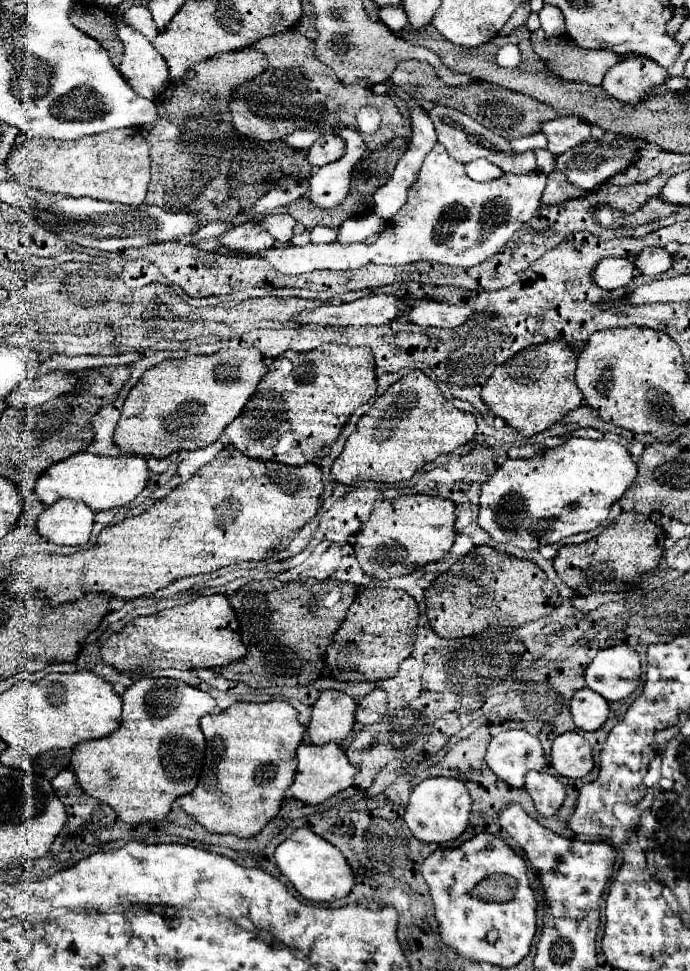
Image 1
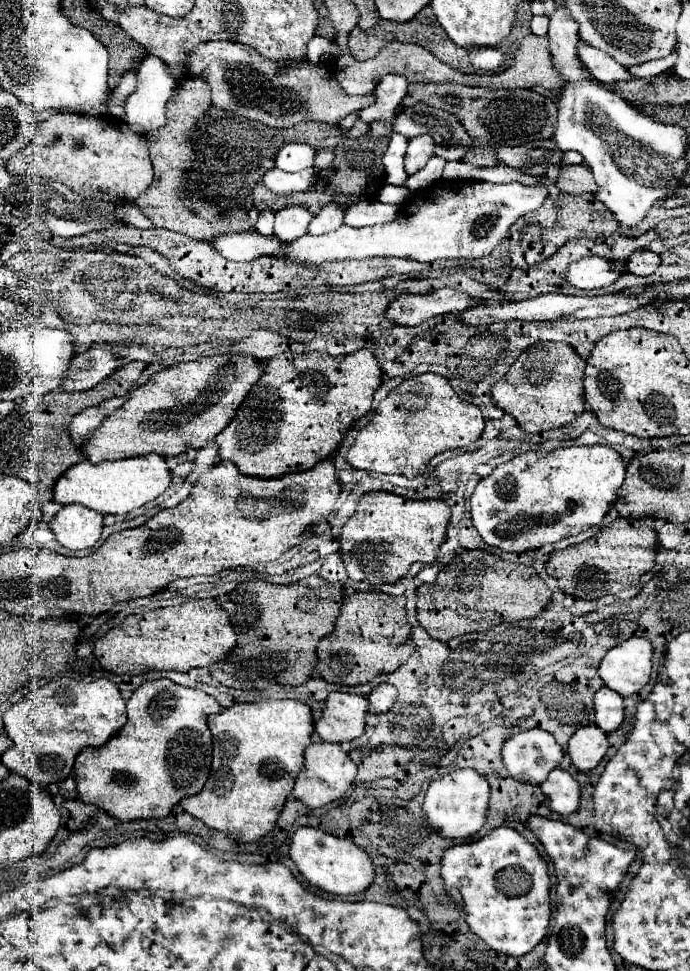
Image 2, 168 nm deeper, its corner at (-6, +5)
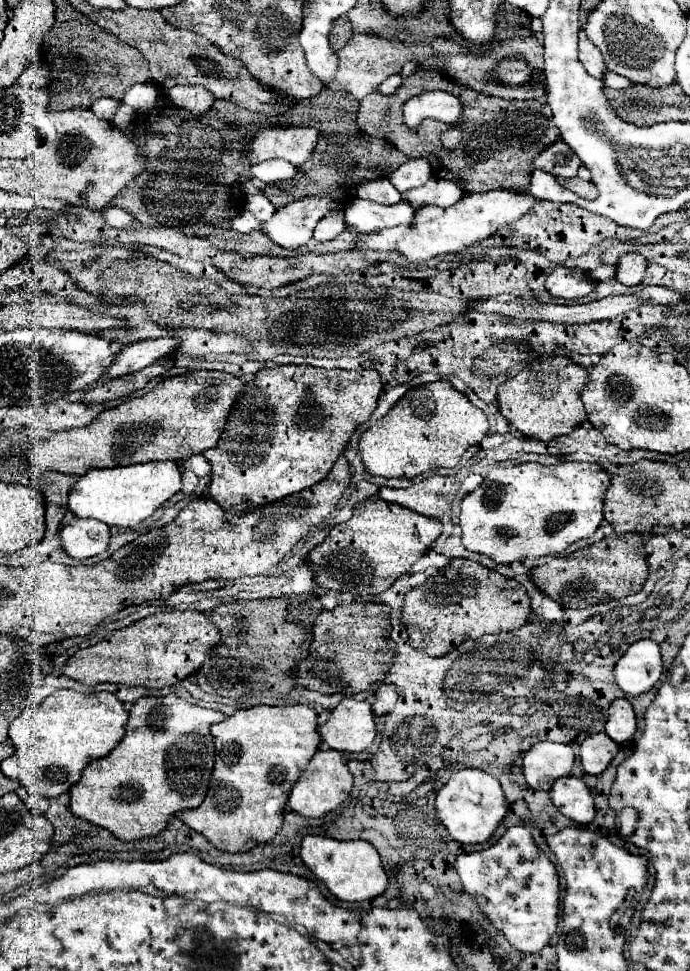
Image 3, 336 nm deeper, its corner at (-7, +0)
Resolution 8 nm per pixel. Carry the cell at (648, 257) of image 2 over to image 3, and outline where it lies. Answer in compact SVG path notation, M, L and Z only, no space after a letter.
M638 253L620 255L616 261L616 279L622 285L638 285L646 271L646 259Z

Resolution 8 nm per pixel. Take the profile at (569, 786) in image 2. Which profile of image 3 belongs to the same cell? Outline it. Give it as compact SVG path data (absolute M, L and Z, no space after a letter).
M570 775L558 779L550 791L550 797L562 815L580 825L588 825L596 815L594 797L580 777Z

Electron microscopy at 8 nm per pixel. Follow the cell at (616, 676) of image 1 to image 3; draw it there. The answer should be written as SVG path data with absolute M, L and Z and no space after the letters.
M640 639L628 647L614 667L618 687L630 695L642 695L654 687L664 671L660 645L652 639Z

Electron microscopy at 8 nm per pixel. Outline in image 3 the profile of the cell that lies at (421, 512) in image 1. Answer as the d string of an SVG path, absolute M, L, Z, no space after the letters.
M374 495L354 507L350 521L332 527L328 537L306 555L306 563L322 589L376 595L386 591L402 573L408 573L412 563L426 555L440 533L442 525L436 519L422 517L398 503L388 503Z

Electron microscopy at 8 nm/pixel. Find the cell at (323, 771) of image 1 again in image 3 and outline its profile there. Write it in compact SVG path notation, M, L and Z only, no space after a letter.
M328 749L328 751L318 751L308 767L302 771L300 779L296 781L296 785L292 787L290 791L290 799L288 799L288 805L292 811L300 813L302 817L322 817L326 813L330 813L332 809L340 807L342 801L350 795L352 791L352 773L348 771L342 755L334 749Z

